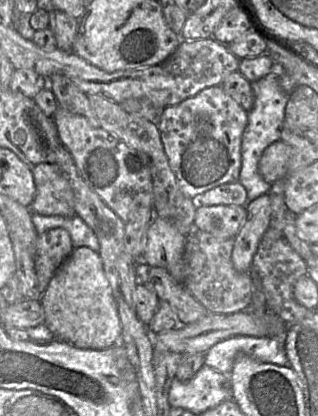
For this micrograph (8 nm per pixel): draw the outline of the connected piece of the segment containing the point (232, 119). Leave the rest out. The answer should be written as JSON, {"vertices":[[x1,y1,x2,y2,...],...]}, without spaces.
{"vertices":[[220,85,201,90,173,106,163,108,157,124,165,154,181,191,194,199,221,184,238,181,241,169,241,140,248,123,248,112,227,95]]}

